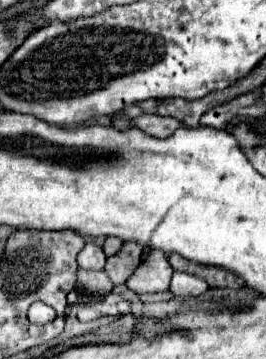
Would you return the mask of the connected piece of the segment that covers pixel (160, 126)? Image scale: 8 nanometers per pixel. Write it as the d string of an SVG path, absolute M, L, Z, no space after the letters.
M143 114L137 118L117 118L115 128L117 130L129 130L129 128L141 128L145 134L155 136L155 138L165 138L171 136L177 128L181 126L179 120L159 116L159 114Z

